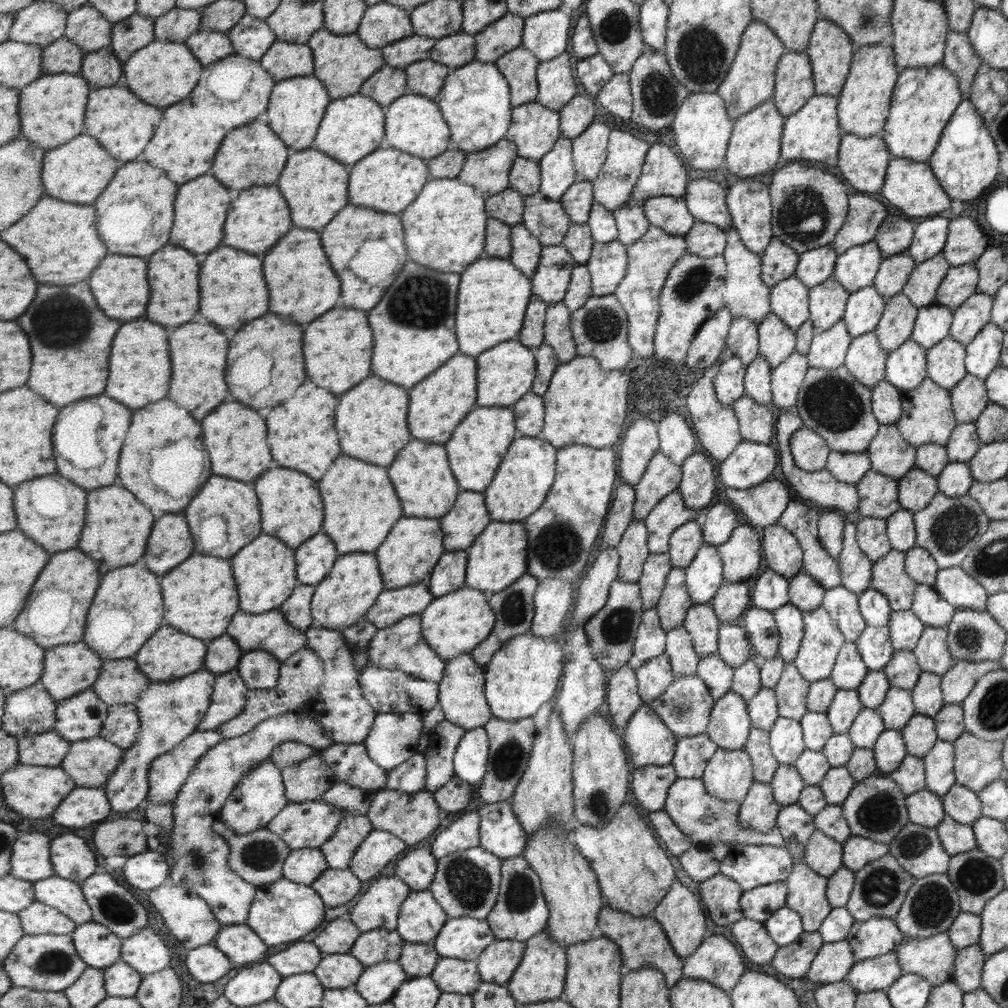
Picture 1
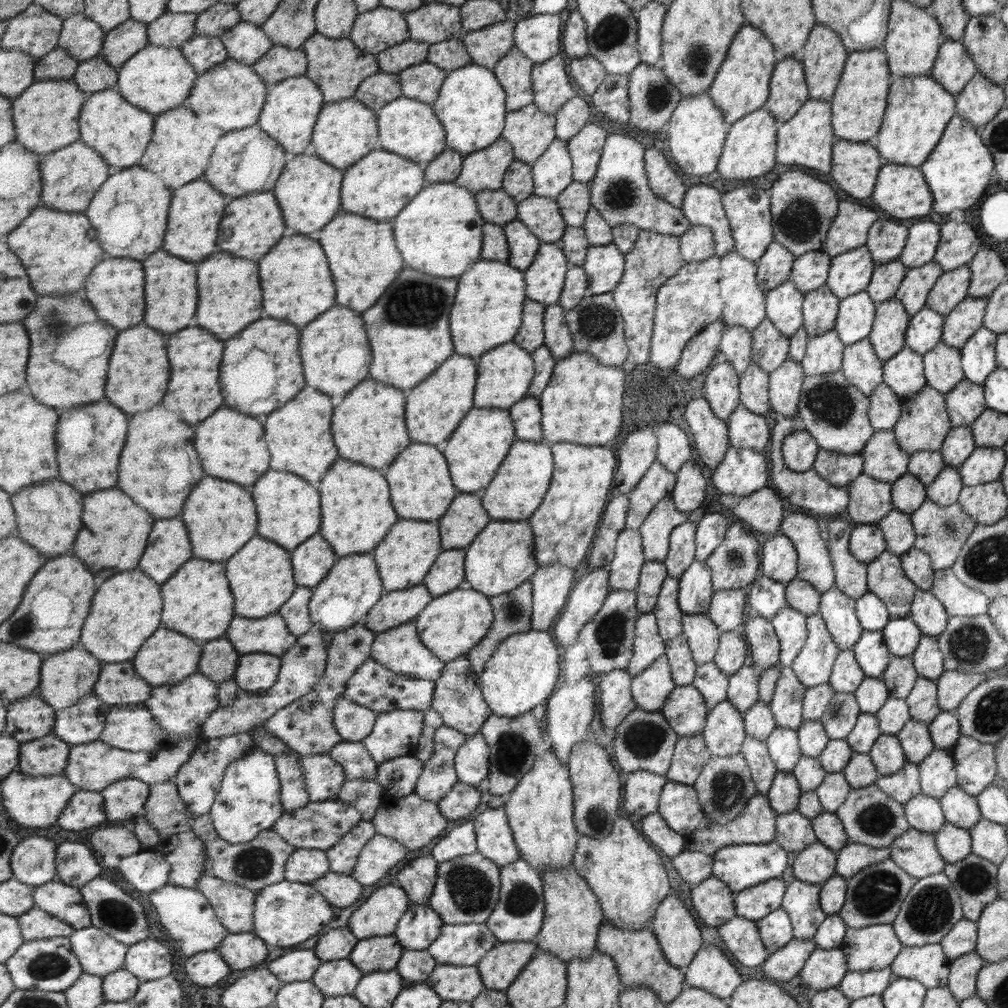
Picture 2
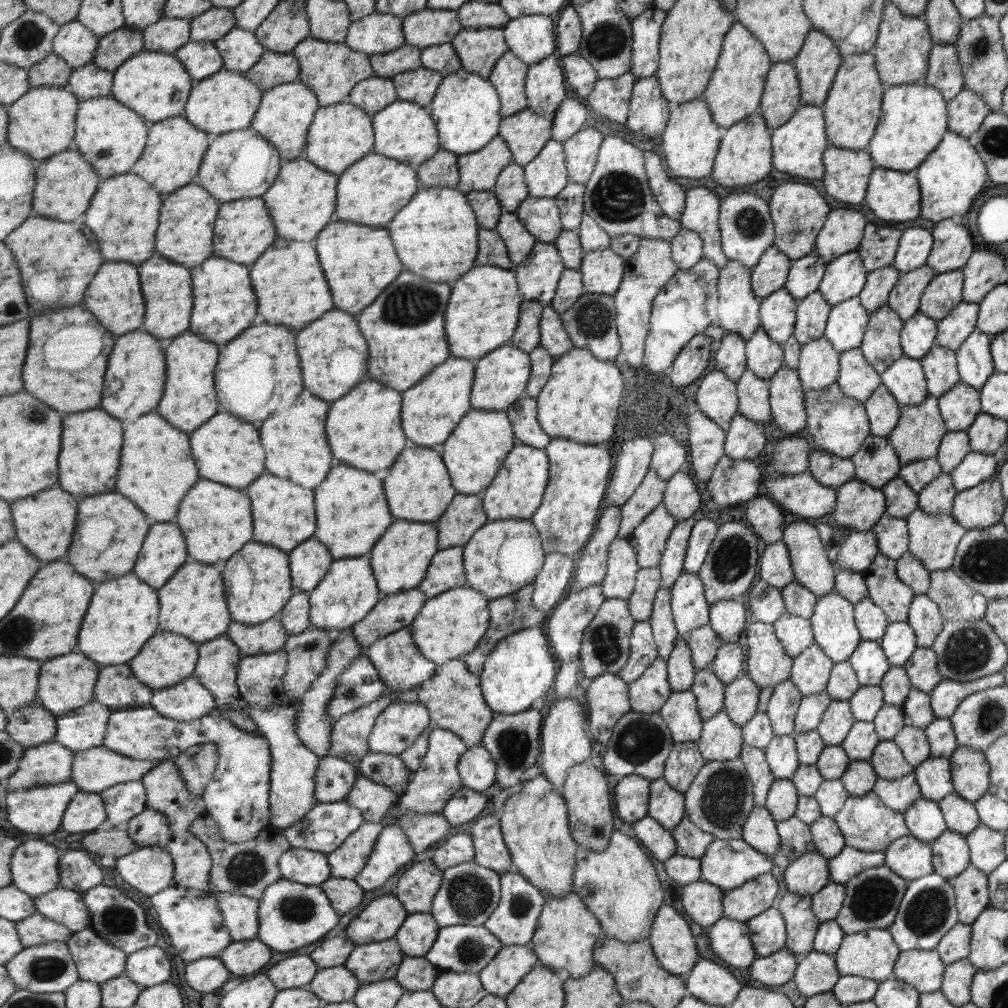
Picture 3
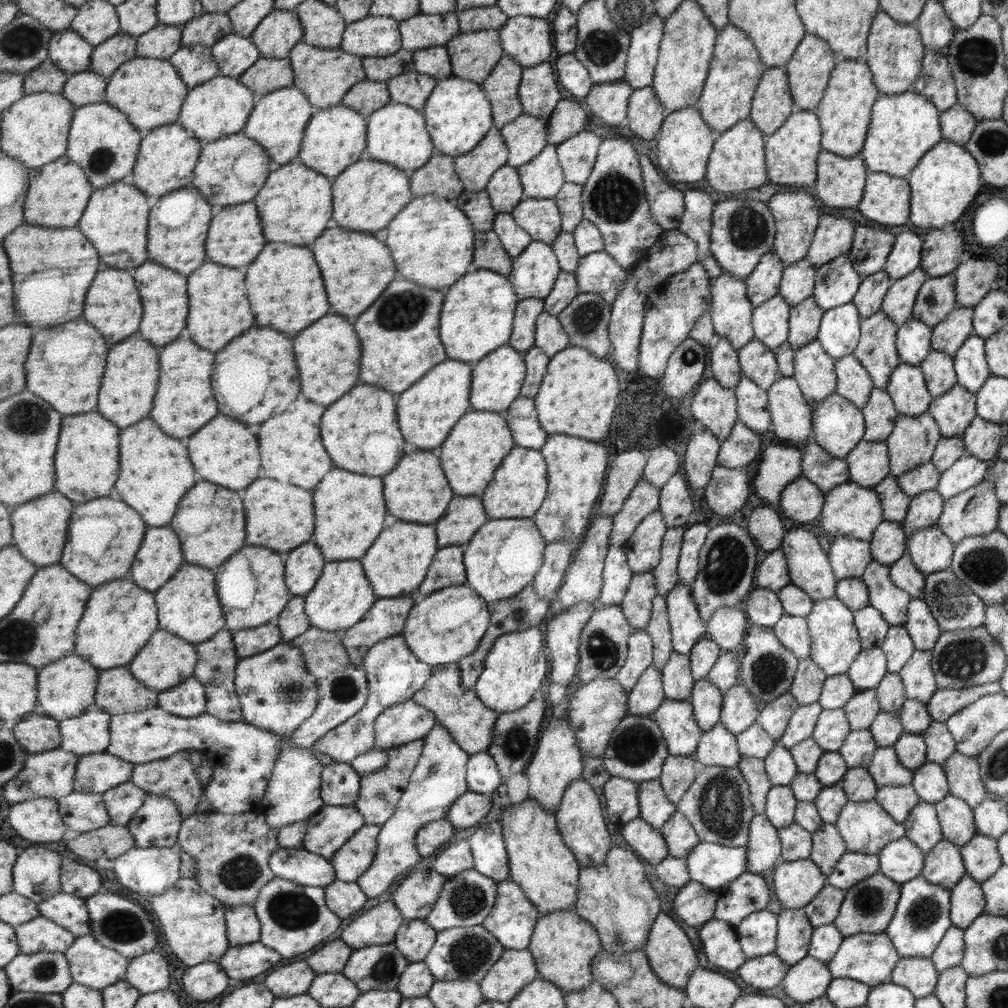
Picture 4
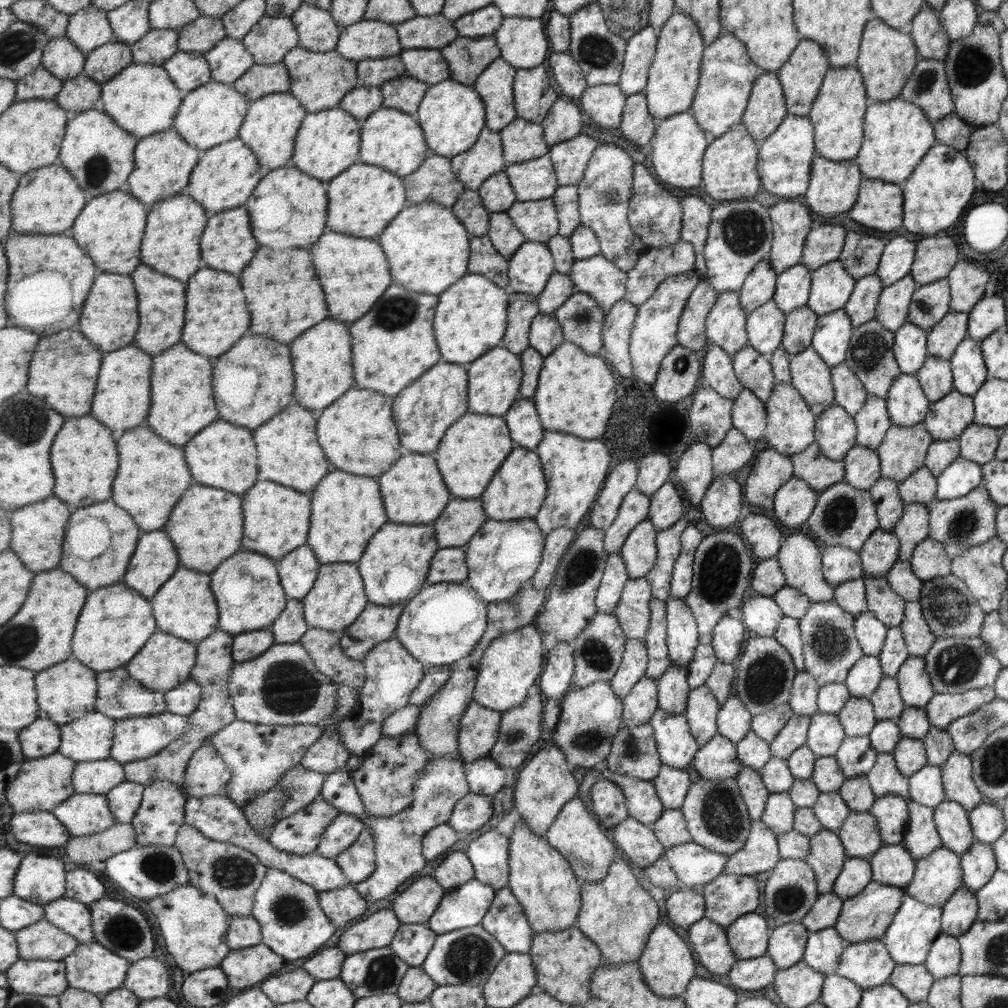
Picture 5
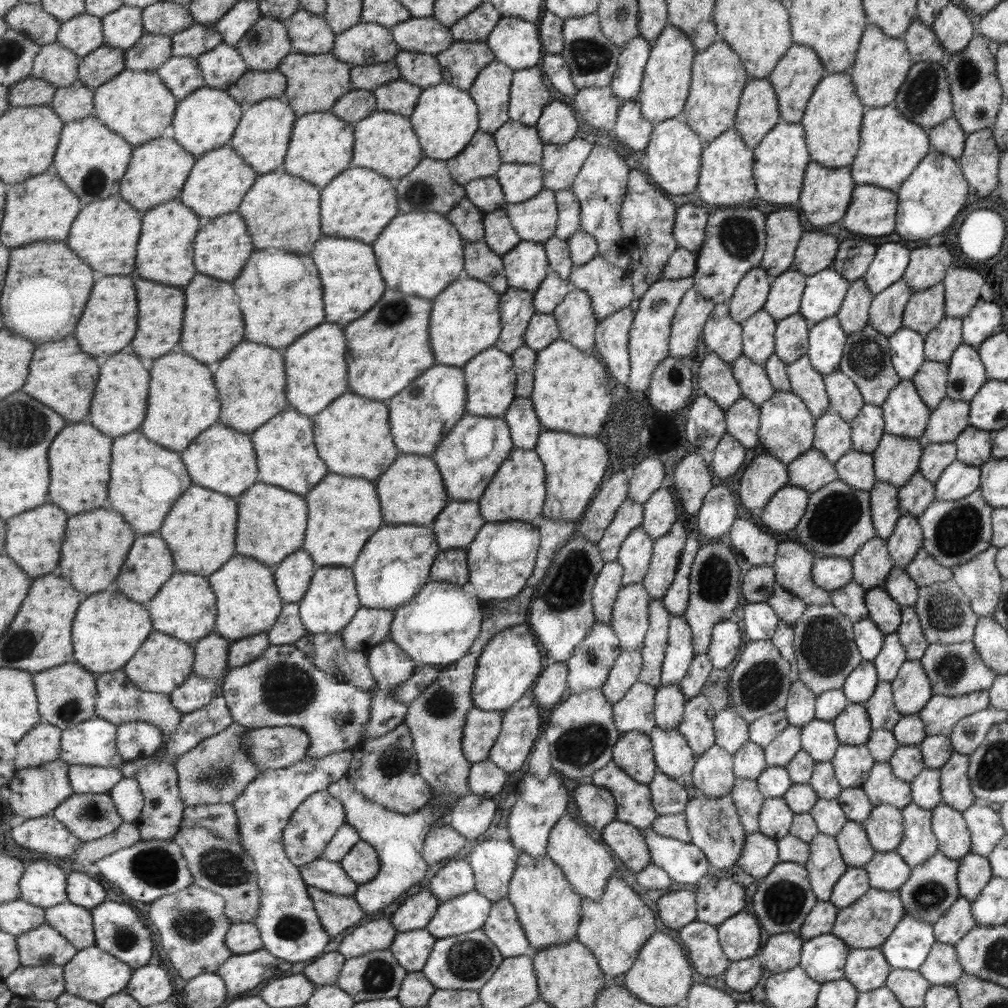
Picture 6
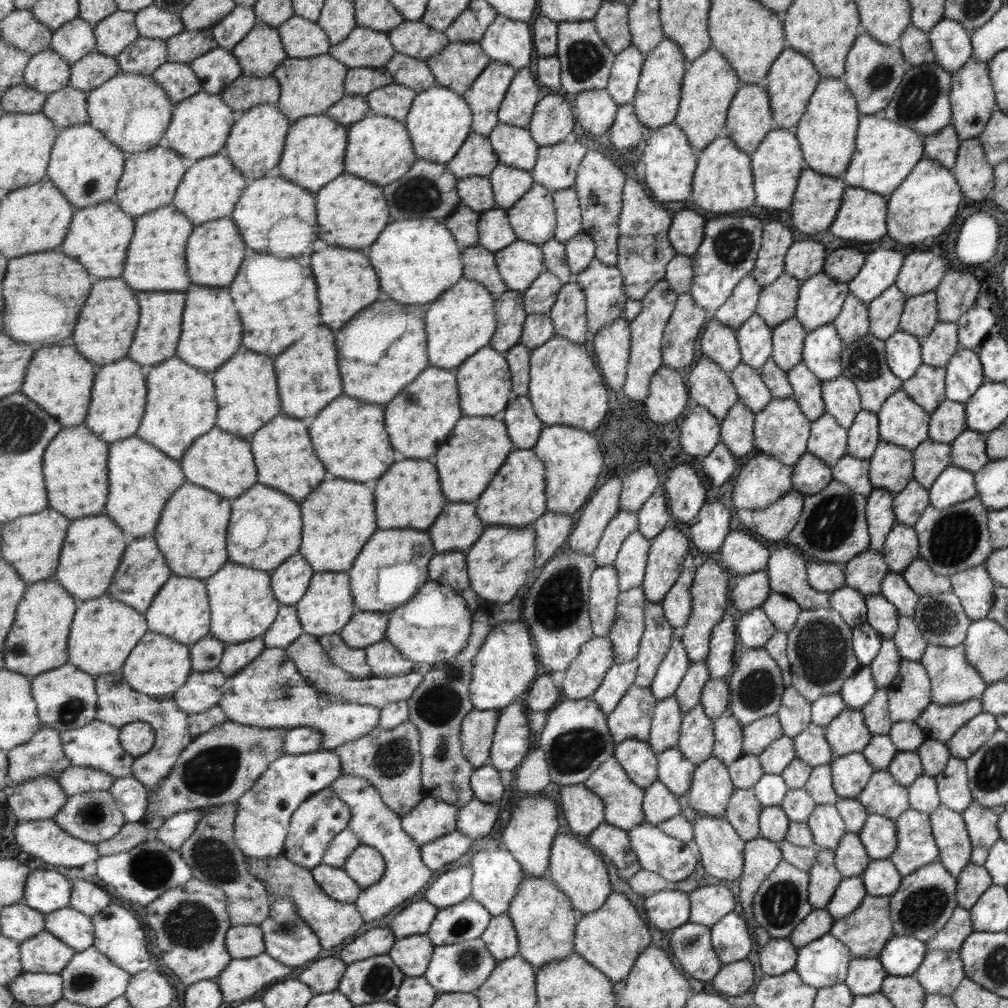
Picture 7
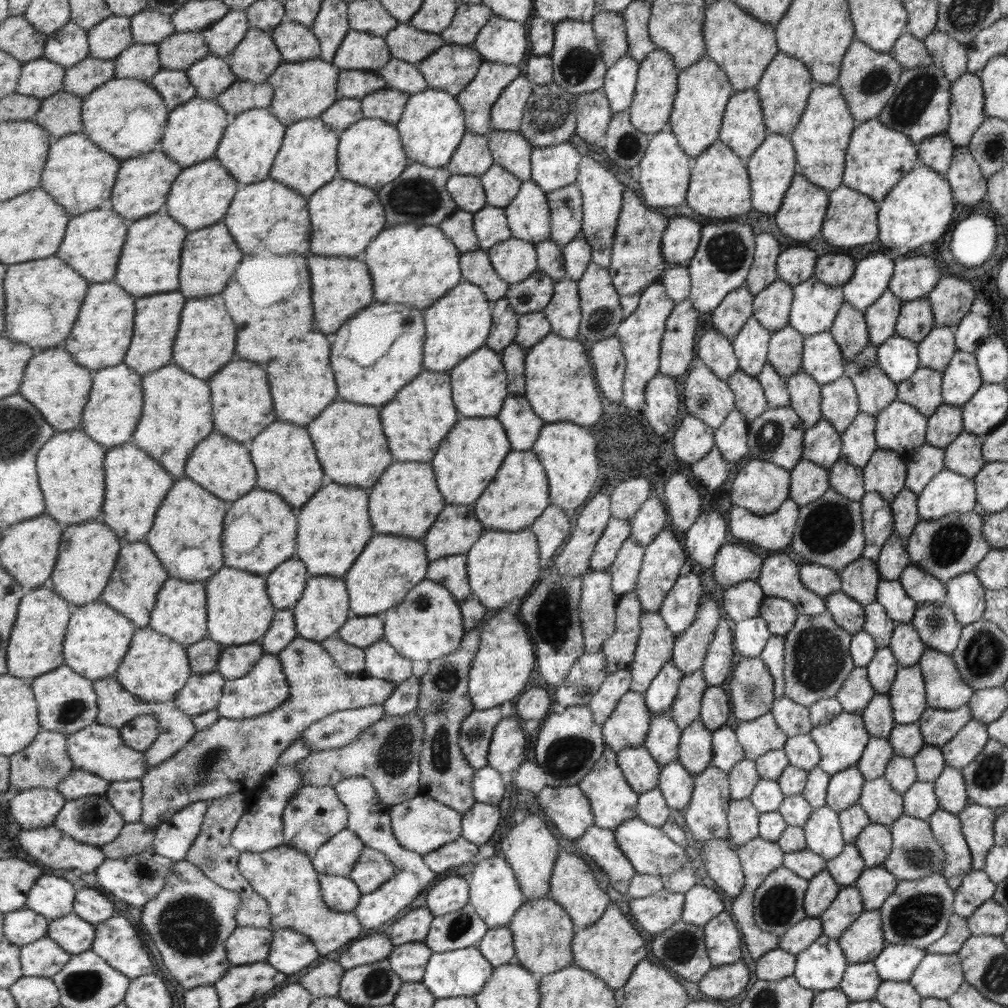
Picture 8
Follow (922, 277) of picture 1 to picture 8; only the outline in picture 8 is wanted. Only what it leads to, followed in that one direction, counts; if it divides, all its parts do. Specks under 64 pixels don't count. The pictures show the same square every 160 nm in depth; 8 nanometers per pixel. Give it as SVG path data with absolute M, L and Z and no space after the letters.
M885 289L873 304L864 310L864 321L870 344L881 344L894 334L894 324L902 303L889 289Z

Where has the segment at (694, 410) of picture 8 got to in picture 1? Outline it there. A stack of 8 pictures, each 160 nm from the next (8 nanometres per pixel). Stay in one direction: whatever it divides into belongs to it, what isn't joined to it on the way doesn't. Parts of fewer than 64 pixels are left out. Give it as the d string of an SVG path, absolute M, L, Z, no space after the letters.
M744 316L733 319L732 328L728 336L728 349L747 368L748 364L759 356L758 331L756 323Z

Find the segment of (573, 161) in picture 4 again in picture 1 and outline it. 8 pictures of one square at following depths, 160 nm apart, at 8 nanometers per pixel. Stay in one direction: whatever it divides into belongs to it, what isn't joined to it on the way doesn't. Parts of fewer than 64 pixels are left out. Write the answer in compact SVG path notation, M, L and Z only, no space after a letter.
M593 122L589 128L574 138L574 162L580 178L593 182L608 160L609 139L612 130L601 122Z

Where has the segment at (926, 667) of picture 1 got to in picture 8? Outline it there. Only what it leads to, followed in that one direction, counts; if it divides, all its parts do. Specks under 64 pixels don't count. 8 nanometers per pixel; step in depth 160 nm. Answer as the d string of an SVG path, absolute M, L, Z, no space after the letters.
M918 665L898 666L886 694L895 724L915 723L927 707L923 675Z

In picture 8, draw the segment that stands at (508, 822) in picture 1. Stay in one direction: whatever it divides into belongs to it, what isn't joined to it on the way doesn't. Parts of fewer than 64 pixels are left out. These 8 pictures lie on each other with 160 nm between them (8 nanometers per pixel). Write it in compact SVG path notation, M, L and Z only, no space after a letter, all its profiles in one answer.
M493 856L482 860L475 866L470 882L470 904L477 908L477 913L488 923L489 929L498 926L510 926L517 911L529 900L521 889L516 871L513 871L506 857Z

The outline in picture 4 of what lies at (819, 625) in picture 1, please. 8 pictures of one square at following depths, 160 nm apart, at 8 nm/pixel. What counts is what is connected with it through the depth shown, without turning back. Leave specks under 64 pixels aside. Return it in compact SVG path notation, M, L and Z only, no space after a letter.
M808 656L800 660L800 665L797 666L796 677L793 678L789 692L801 706L813 704L818 700L825 678L823 670Z

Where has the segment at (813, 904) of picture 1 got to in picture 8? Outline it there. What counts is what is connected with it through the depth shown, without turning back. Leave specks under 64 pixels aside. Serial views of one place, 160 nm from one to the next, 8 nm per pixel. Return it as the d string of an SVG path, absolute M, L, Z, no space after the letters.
M776 948L755 961L755 976L759 980L775 981L795 972L796 955Z

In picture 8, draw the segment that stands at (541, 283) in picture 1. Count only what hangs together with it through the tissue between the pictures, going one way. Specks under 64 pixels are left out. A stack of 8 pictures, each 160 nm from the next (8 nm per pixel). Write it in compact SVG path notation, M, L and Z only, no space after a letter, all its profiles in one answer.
M511 237L488 250L492 265L510 285L523 282L539 268L536 243Z

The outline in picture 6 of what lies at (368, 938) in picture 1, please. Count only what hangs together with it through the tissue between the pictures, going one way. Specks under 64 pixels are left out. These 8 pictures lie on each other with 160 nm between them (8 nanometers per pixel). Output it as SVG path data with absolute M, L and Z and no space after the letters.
M390 949L377 950L357 958L348 959L337 984L343 990L348 991L350 995L353 995L356 1003L369 1002L370 1000L398 997L407 974L408 970L400 965Z

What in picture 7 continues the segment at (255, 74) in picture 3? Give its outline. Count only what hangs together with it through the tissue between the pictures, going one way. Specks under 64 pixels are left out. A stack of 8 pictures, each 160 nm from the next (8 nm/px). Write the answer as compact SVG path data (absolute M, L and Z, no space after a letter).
M243 74L227 86L221 95L234 111L241 114L257 105L277 105L281 96L281 83L272 75L259 78Z

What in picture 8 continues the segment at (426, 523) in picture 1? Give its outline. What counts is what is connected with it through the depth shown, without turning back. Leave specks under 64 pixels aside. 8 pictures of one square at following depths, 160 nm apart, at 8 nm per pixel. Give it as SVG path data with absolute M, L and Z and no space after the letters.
M385 534L375 536L373 542L369 542L369 546L361 553L356 564L352 566L345 577L351 598L352 615L359 617L382 615L391 609L393 604L403 601L403 596L405 596L405 592L403 592L401 596L394 596L393 598L391 593L383 590L383 581L390 576L404 576L406 578L405 590L410 591L419 582L427 578L430 563L428 549L419 539L393 535L385 536Z

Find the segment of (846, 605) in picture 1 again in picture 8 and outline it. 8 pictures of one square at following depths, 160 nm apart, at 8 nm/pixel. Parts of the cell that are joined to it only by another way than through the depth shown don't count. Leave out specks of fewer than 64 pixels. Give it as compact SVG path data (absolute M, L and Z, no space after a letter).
M825 610L821 614L796 616L792 629L784 637L783 694L808 708L821 698L833 698L853 670L850 654L850 633L833 622Z

